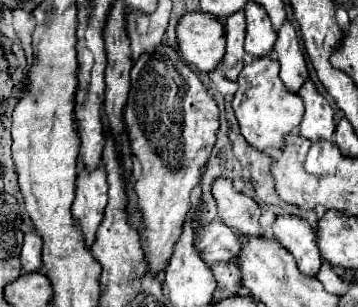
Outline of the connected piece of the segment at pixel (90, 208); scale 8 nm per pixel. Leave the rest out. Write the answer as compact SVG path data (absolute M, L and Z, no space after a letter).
M104 165L96 167L94 171L80 167L72 215L78 219L78 223L84 231L86 247L92 247L92 243L96 239L96 229L102 221L106 201L108 201L108 181L106 181Z

